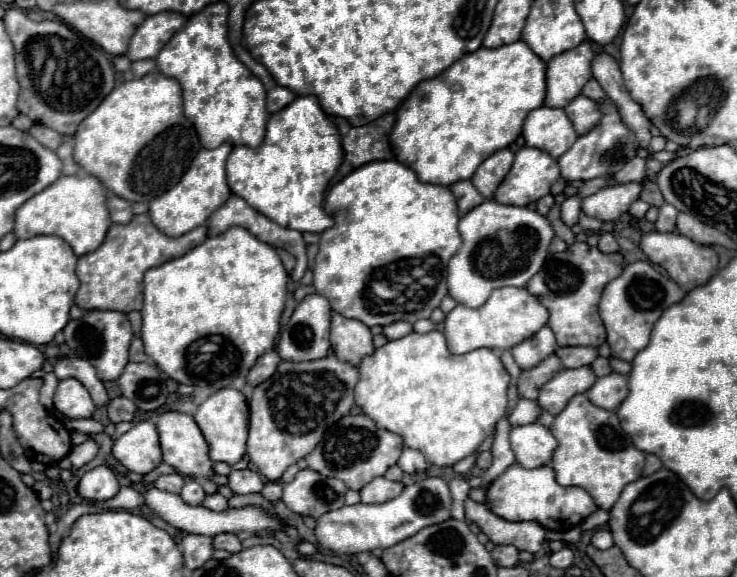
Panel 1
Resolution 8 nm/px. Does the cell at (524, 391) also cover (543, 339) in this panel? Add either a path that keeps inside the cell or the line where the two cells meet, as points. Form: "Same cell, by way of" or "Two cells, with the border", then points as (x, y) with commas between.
Two cells, with the border (522, 370), (530, 370), (530, 368), (538, 366), (548, 356), (556, 353)

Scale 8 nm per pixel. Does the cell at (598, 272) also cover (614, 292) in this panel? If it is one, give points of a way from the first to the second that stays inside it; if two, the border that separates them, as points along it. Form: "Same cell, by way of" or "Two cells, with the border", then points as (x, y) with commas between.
Two cells, with the border (607, 342), (607, 332), (599, 315), (599, 303), (604, 288), (622, 274), (627, 264)

